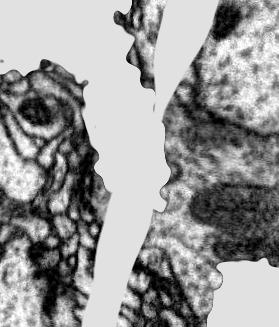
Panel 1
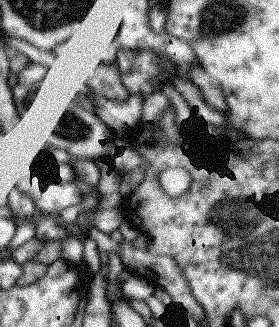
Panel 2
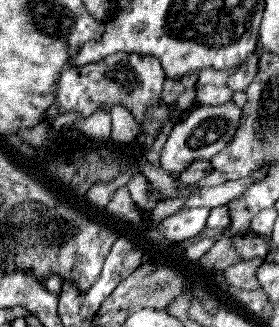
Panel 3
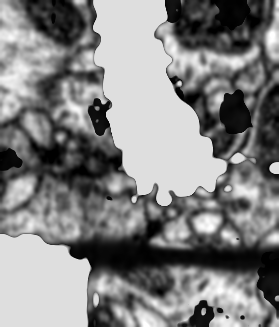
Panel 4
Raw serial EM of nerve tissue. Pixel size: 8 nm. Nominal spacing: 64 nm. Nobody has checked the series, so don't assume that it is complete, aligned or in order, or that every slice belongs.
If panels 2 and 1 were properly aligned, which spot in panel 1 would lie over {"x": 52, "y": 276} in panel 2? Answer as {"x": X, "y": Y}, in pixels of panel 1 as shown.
{"x": 21, "y": 260}

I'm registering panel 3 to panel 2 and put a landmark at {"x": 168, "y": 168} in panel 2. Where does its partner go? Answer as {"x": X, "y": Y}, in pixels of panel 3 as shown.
{"x": 108, "y": 178}

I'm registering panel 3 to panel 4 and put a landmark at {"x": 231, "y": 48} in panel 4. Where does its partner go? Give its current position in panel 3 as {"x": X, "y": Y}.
{"x": 224, "y": 40}

